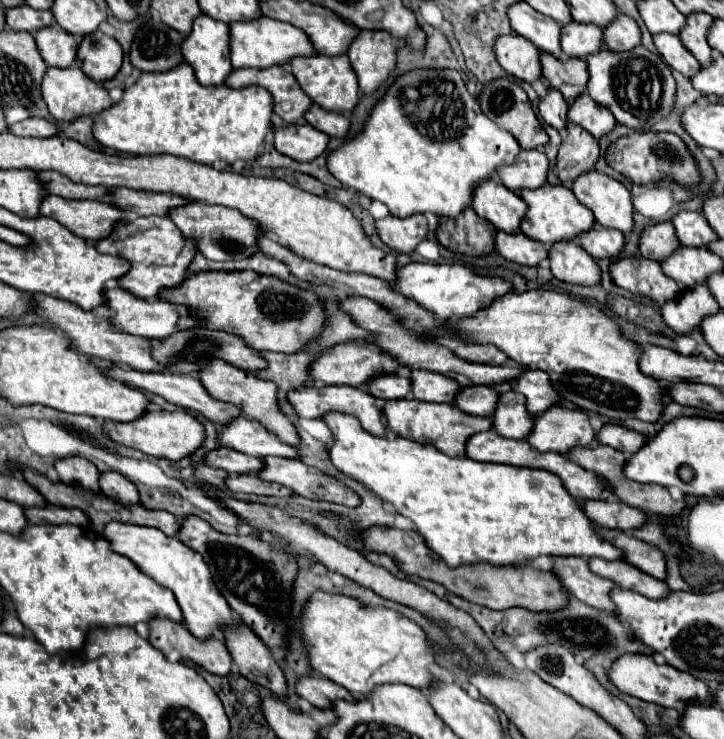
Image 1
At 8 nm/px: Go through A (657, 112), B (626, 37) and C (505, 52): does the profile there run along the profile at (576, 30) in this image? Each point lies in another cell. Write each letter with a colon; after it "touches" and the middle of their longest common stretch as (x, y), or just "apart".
A: touches (595, 52)
B: touches (603, 38)
C: apart

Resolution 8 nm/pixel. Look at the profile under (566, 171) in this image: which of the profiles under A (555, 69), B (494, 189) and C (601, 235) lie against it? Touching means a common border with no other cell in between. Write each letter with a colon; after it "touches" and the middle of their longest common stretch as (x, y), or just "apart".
A: apart
B: apart
C: apart

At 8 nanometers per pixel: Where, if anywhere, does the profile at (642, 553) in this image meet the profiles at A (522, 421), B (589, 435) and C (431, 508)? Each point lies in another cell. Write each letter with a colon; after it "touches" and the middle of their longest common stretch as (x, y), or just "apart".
A: apart
B: apart
C: touches (609, 542)

